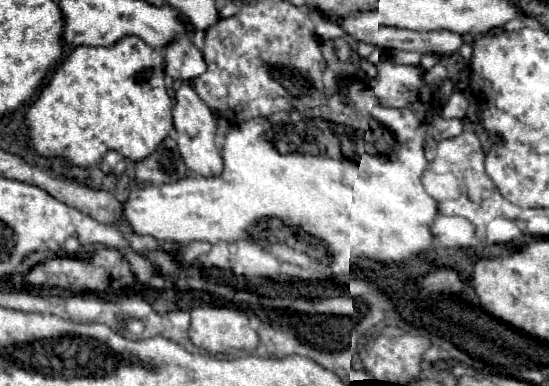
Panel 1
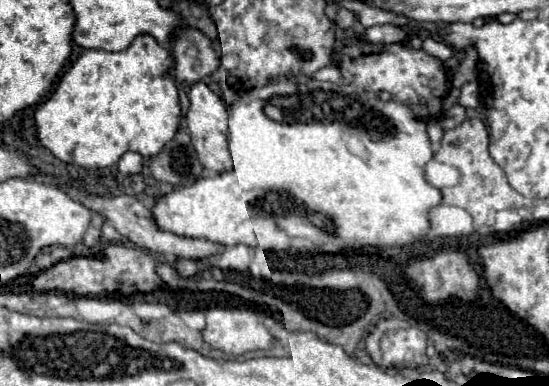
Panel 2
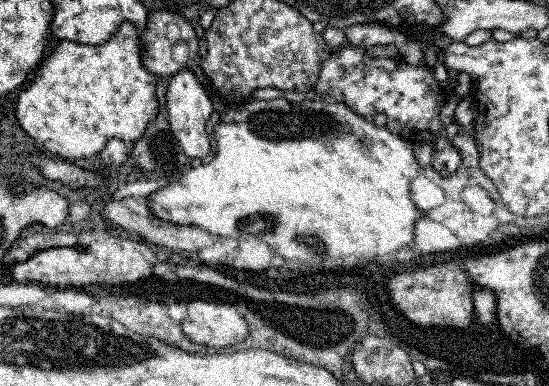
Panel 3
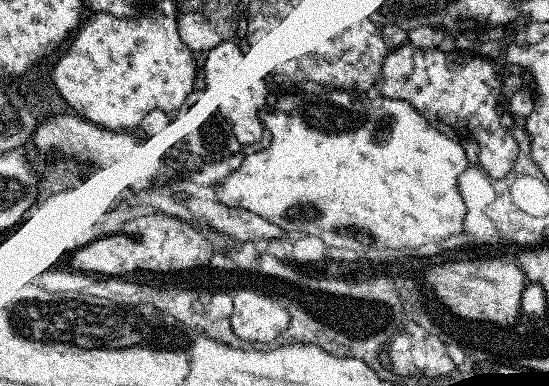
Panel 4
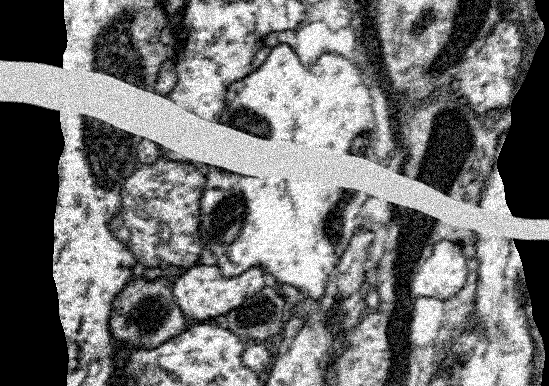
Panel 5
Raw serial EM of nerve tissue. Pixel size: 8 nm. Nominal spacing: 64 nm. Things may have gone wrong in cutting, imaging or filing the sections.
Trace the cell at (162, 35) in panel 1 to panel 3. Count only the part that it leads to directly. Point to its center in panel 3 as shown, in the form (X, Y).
(89, 9)

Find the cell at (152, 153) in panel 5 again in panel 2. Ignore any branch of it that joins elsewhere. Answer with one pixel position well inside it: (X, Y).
(346, 20)

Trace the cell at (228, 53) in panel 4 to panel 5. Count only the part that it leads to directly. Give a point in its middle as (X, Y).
(204, 294)

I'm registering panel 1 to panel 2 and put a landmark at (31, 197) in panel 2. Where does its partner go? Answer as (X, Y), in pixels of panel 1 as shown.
(14, 196)

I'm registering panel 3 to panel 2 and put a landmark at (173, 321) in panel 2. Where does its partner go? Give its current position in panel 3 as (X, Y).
(156, 311)

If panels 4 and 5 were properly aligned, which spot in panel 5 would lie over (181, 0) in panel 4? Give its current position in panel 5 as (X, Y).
(133, 338)

